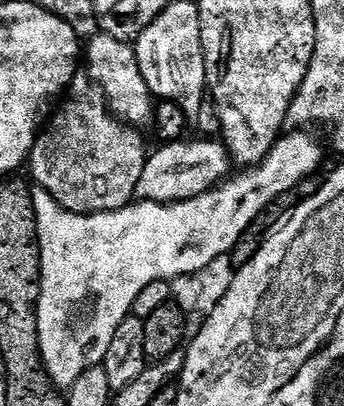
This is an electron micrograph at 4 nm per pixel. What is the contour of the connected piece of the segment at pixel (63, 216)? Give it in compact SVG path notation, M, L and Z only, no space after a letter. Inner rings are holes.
M292 130L289 133L289 136L288 133L281 135L280 139L276 141L276 145L265 154L264 161L261 164L241 171L244 172L241 176L234 177L235 175L233 175L231 178L225 179L219 186L212 188L209 192L204 192L198 198L190 198L177 204L155 204L149 200L140 200L126 205L125 208L118 209L117 212L96 212L93 216L83 216L58 206L58 202L54 202L54 198L46 189L39 186L32 188L32 201L34 202L38 242L40 243L40 297L36 299L36 333L38 334L38 346L40 347L40 363L44 369L45 377L53 385L56 383L57 386L55 385L55 387L57 389L67 390L72 388L74 382L78 382L78 378L82 378L82 374L86 374L86 370L103 365L106 350L110 350L110 341L113 340L114 334L118 331L118 326L122 326L124 319L133 315L134 300L138 297L138 294L141 294L142 290L145 290L146 286L159 280L171 282L180 275L194 274L196 271L208 266L219 255L231 253L234 242L238 242L238 238L242 238L246 226L250 226L254 222L254 218L258 218L258 214L262 214L262 210L266 210L266 206L270 206L270 202L274 202L274 198L294 190L294 186L298 186L298 182L317 175L318 169L316 167L324 160L324 152L320 149L319 142L314 137L308 136L312 134L304 130Z

